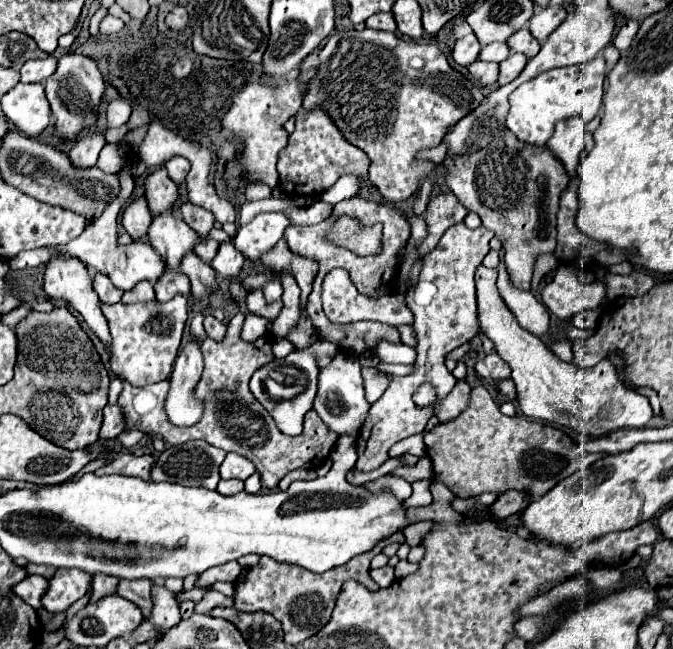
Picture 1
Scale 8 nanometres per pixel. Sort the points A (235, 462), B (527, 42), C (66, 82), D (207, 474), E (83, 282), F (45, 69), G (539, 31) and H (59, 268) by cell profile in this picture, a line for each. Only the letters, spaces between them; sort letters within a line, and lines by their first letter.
A
B
C
D
E H
F
G

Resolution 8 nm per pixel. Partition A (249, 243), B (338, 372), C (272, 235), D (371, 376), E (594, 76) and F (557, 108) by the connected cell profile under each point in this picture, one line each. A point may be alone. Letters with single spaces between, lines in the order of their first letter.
A C
B
D
E F

